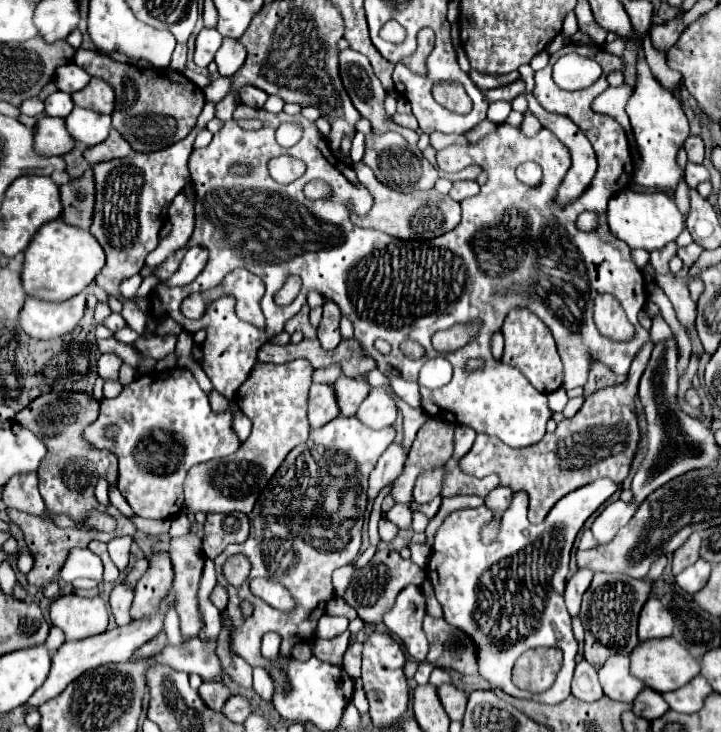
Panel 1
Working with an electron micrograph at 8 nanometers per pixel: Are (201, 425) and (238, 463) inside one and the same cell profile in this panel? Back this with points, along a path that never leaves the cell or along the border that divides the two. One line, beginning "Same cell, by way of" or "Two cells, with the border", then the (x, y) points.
Two cells, with the border (184, 509), (184, 481), (187, 472), (194, 465), (213, 461), (214, 459), (224, 459), (224, 457), (233, 455), (241, 447), (242, 441)

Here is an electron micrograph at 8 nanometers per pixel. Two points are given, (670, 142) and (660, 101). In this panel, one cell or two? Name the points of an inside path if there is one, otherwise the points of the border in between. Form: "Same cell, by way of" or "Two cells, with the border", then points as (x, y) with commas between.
Same cell, by way of (660, 120)

